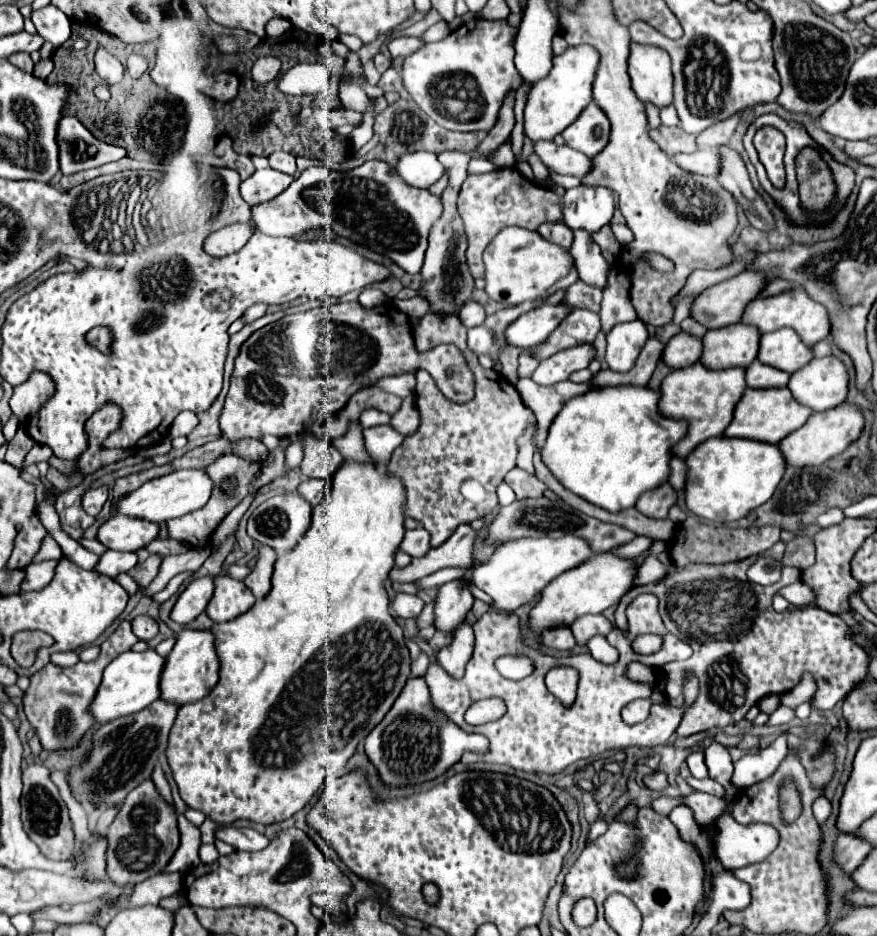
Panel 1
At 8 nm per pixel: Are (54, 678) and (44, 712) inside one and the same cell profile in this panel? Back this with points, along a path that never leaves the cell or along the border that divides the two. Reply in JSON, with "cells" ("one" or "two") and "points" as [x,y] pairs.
{"cells":"one","points":[[47,694]]}

